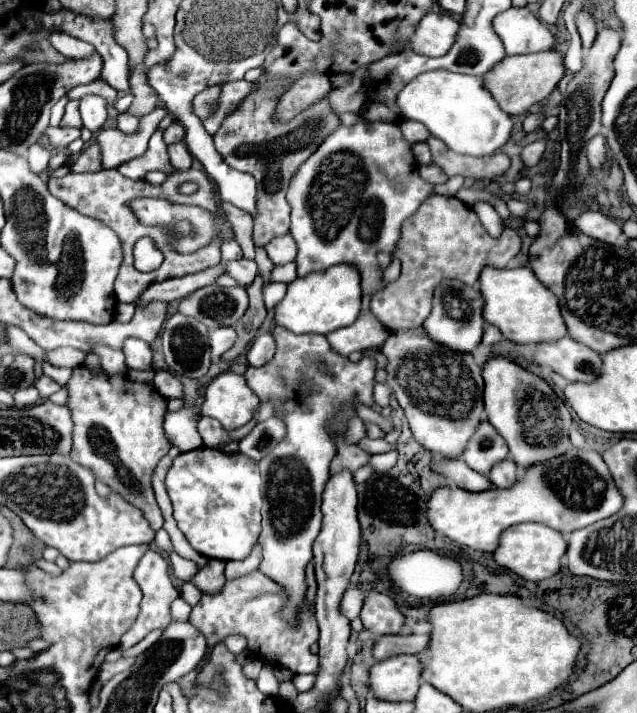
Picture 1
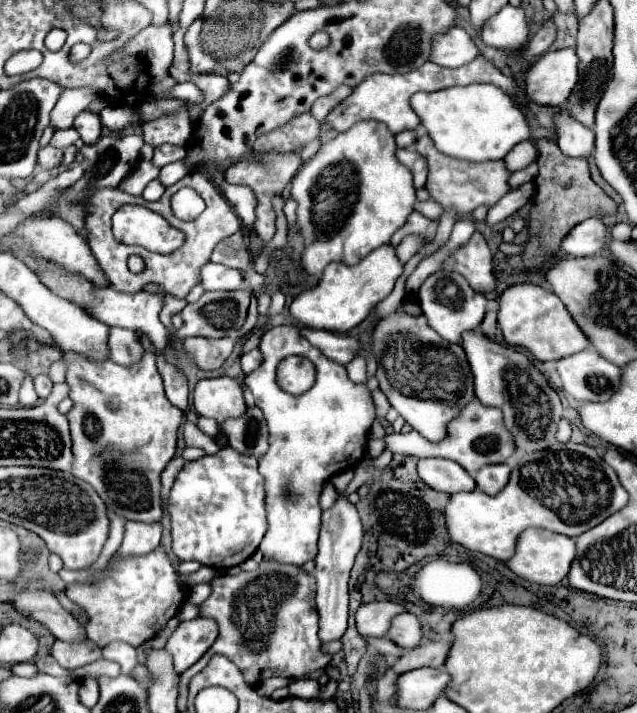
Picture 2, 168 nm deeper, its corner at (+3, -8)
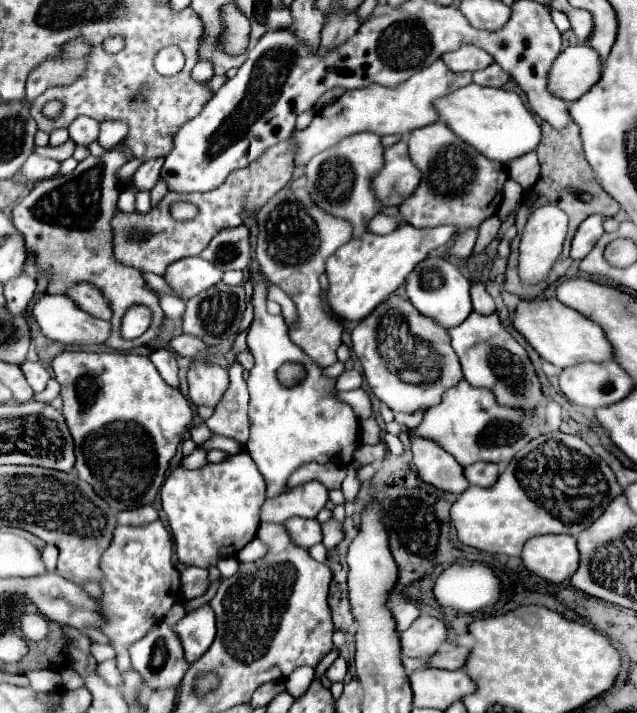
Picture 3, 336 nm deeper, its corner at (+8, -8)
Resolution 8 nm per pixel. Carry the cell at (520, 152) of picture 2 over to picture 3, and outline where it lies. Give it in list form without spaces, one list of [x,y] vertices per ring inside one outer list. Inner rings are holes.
[[[530,152],[518,160],[512,160],[508,164],[508,174],[512,180],[522,184],[524,190],[528,190],[540,176],[540,164],[536,158],[536,152]]]

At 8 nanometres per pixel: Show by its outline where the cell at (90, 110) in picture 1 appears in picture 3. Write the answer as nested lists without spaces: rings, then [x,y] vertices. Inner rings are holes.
[[[80,116],[76,118],[70,128],[70,138],[74,140],[74,144],[80,144],[80,146],[88,146],[92,142],[98,140],[98,132],[100,132],[100,124],[92,118],[86,118],[86,116]]]

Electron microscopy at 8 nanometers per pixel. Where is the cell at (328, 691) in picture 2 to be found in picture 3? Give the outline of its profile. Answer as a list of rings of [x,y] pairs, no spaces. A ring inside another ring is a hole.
[[[338,656],[336,660],[334,660],[334,664],[328,668],[328,672],[326,672],[326,676],[332,680],[332,682],[336,682],[336,680],[344,680],[344,674],[346,674],[346,664],[342,664],[342,662],[346,662],[342,656]]]

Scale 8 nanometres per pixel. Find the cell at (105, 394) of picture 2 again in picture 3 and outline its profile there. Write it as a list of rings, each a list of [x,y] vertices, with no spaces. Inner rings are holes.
[[[62,352],[52,362],[54,376],[62,386],[62,414],[68,422],[76,448],[76,474],[92,484],[116,512],[150,504],[168,470],[168,462],[192,426],[194,412],[178,388],[168,386],[148,356],[136,354],[94,354],[94,352]]]

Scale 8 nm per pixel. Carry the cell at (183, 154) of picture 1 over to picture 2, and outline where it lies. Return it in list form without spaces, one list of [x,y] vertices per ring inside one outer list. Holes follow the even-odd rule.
[[[173,162],[173,164],[167,164],[167,166],[161,168],[159,180],[161,180],[165,186],[171,186],[171,184],[175,184],[177,180],[181,180],[185,174],[189,174],[187,164],[183,164],[183,162]]]

